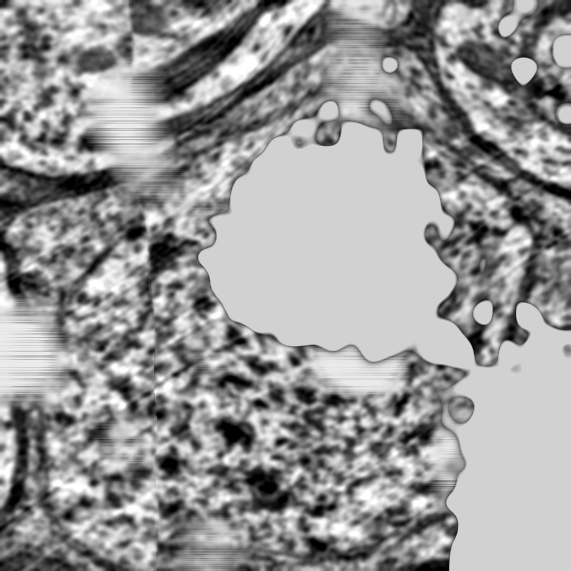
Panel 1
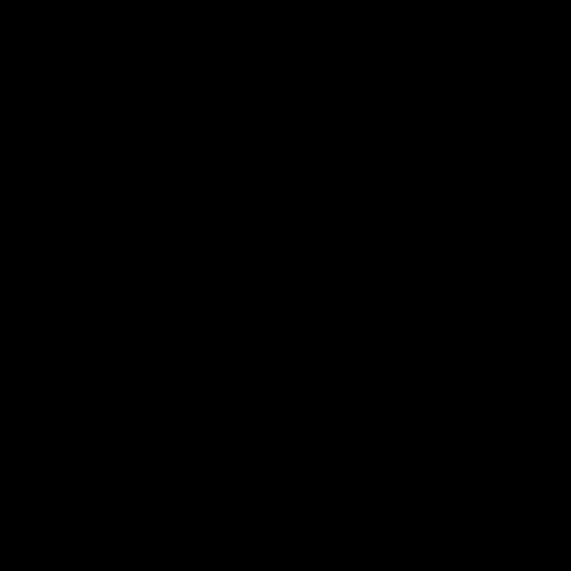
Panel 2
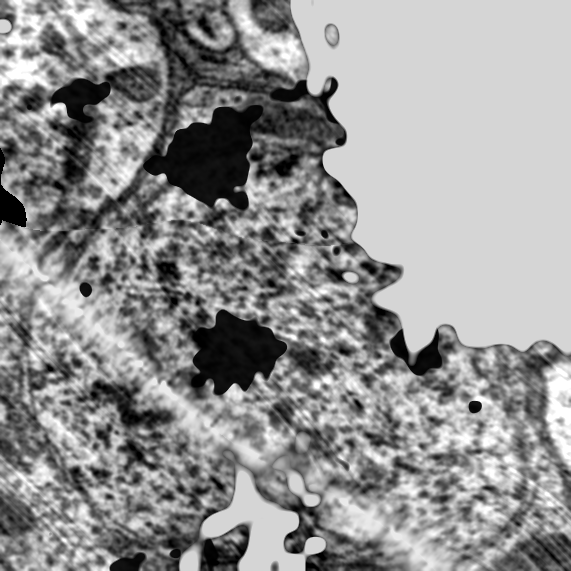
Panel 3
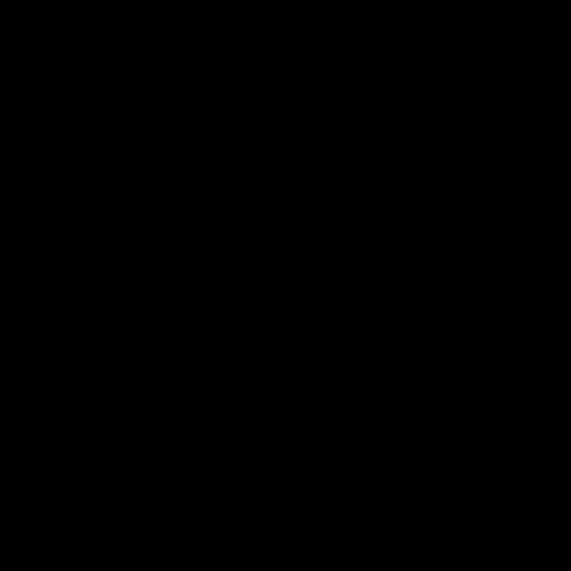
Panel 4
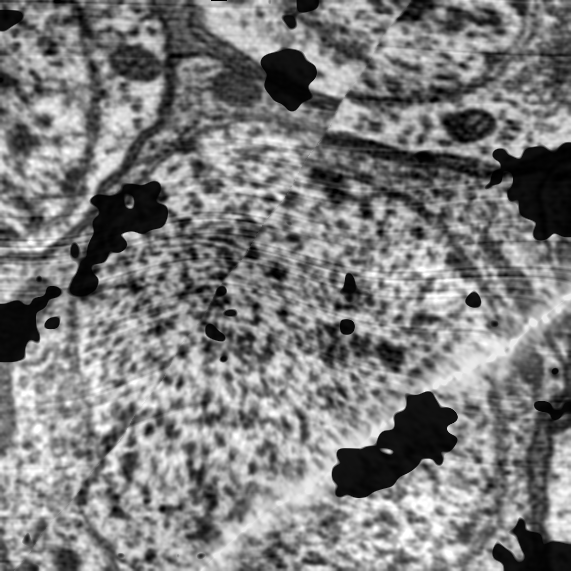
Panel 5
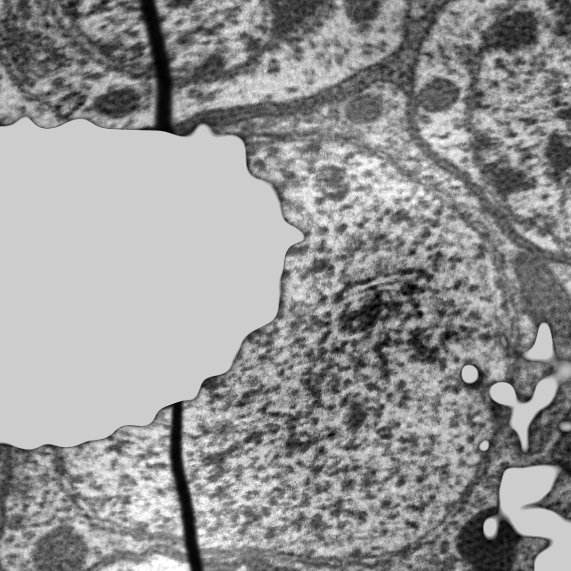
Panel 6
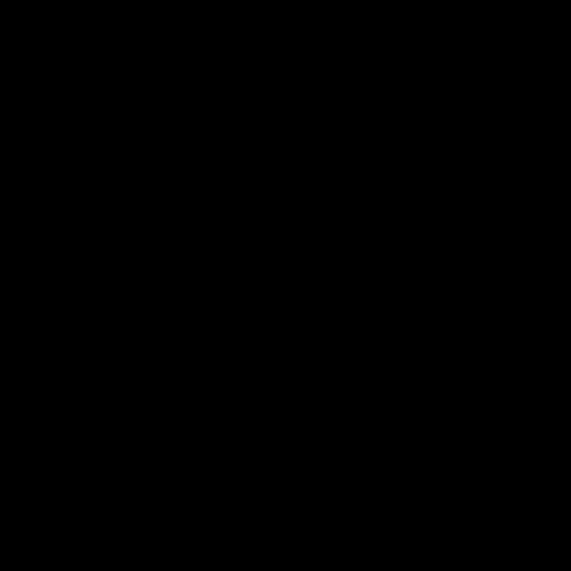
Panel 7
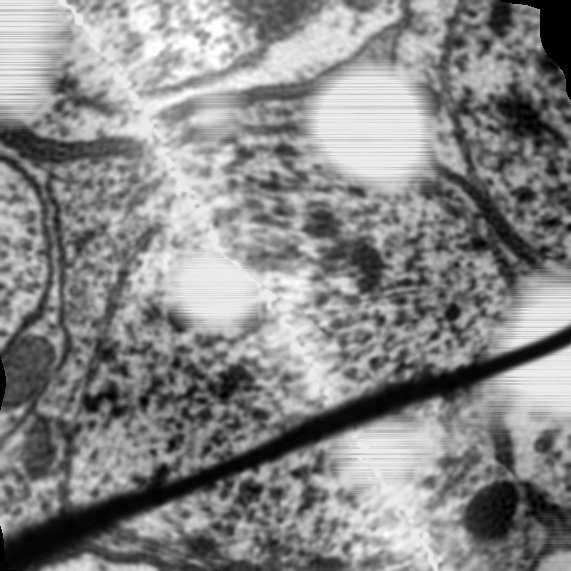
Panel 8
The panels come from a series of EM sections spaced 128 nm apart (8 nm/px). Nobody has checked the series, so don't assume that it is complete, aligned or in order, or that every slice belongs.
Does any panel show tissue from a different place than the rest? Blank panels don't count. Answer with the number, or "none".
none

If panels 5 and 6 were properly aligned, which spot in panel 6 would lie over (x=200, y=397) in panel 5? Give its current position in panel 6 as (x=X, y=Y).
(x=360, y=415)

